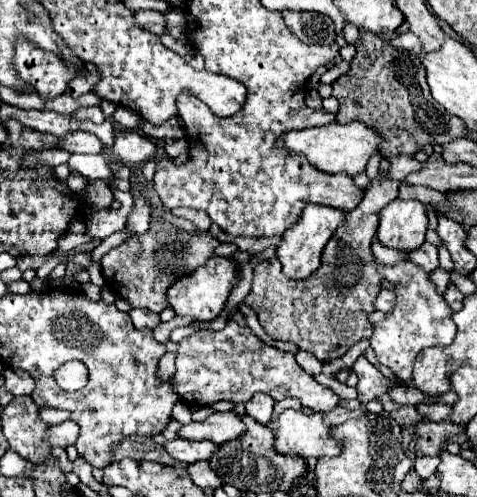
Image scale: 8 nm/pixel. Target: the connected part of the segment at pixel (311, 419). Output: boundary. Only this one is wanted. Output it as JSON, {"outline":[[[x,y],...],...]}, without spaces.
{"outline":[[[285,410],[279,414],[273,448],[281,454],[297,452],[303,458],[339,454],[339,444],[331,440],[329,426],[323,424],[321,414],[305,414],[295,410]]]}

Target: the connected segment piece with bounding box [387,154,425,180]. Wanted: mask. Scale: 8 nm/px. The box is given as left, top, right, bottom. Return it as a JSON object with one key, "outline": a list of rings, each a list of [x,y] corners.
{"outline":[[[397,156],[397,158],[387,158],[391,160],[391,178],[395,180],[403,180],[407,174],[411,172],[419,172],[425,164],[423,162],[417,162],[413,156]]]}

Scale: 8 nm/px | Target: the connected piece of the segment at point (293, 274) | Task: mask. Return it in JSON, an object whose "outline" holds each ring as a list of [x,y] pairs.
{"outline":[[[307,204],[301,218],[291,228],[285,230],[283,242],[277,248],[277,258],[283,264],[283,272],[293,280],[309,278],[321,266],[321,252],[323,252],[325,244],[329,242],[329,238],[333,236],[333,232],[343,224],[343,220],[345,220],[345,212],[339,208]]]}

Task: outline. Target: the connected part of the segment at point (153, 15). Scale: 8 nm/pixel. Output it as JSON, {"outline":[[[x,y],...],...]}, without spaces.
{"outline":[[[137,10],[135,22],[137,22],[139,26],[143,26],[145,30],[153,32],[153,34],[163,34],[163,32],[165,32],[165,20],[163,20],[161,12],[153,12],[153,10]]]}

